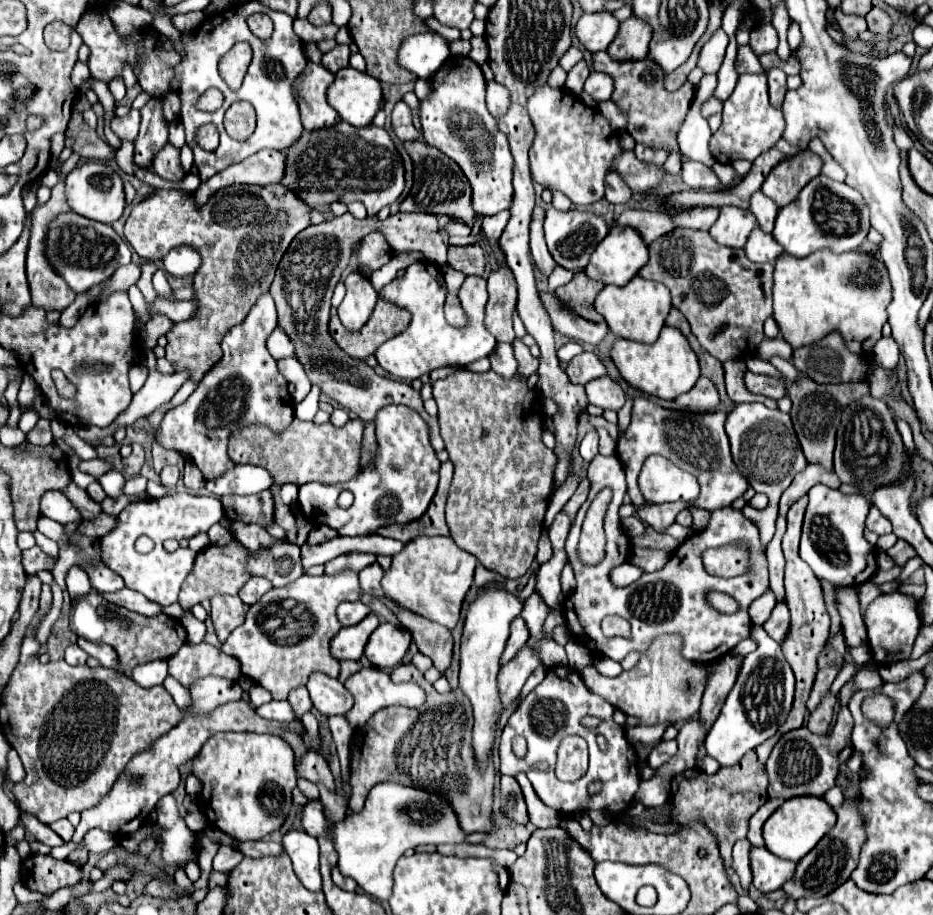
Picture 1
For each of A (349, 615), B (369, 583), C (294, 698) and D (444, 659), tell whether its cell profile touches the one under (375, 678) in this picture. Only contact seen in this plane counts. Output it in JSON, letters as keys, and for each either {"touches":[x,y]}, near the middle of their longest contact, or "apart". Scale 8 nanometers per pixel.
{"A":"apart","B":"apart","C":"apart","D":"apart"}

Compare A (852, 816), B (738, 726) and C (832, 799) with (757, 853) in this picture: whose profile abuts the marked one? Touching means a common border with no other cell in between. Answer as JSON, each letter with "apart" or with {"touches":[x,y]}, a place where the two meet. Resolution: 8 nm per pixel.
{"A":{"touches":[790,878]},"B":"apart","C":"apart"}

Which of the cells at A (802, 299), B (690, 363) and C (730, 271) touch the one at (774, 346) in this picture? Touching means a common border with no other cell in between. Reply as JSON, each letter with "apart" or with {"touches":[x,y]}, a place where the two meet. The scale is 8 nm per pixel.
{"A":{"touches":[786,341]},"B":"apart","C":{"touches":[758,344]}}

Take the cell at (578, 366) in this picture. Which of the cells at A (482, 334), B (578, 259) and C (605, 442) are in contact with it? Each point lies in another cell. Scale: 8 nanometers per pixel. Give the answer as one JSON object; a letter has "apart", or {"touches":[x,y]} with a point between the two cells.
{"A":"apart","B":"apart","C":"apart"}

